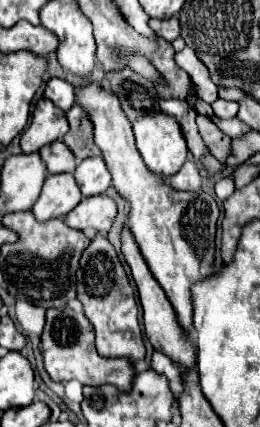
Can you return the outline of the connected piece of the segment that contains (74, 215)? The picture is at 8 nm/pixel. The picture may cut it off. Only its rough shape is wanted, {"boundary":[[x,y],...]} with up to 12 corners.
{"boundary":[[84,197],[64,223],[72,229],[108,231],[116,203]]}

